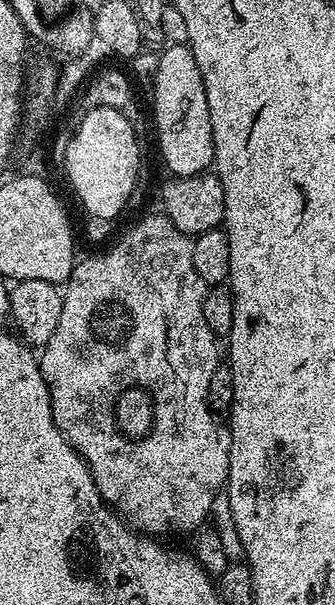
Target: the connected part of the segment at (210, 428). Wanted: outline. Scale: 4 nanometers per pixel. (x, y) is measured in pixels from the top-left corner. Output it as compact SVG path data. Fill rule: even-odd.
M157 215L138 222L109 253L100 253L85 261L77 260L63 290L62 319L58 319L54 335L50 335L38 357L40 374L42 379L46 379L46 387L50 391L54 423L60 434L80 452L80 457L88 464L102 499L131 528L156 539L176 537L179 533L195 534L209 520L211 504L214 503L214 497L225 488L230 467L232 434L216 422L219 421L217 414L208 405L210 375L214 375L216 366L221 364L222 353L216 350L218 338L212 334L210 327L206 327L206 315L202 315L206 286L198 271L194 271L192 243L193 238L178 231L178 227L174 227L168 217Z

